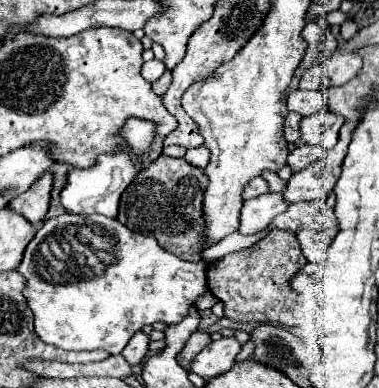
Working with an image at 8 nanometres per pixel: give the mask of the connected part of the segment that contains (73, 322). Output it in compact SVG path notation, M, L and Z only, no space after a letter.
M61 214L45 220L43 228L29 242L17 270L27 280L27 290L23 294L35 316L37 336L45 344L77 352L107 350L109 354L121 354L131 334L155 322L181 322L181 318L187 316L187 306L193 306L195 298L207 292L203 262L185 262L163 250L155 238L135 234L119 220L99 214Z

